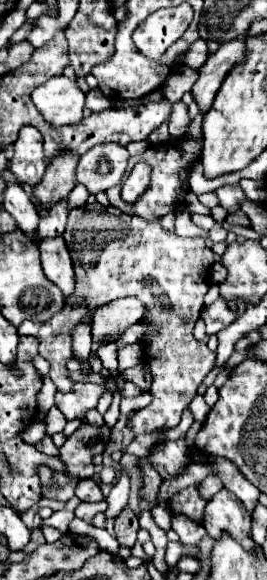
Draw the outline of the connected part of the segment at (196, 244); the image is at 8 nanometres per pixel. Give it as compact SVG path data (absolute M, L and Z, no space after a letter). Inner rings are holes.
M82 206L70 210L64 240L76 272L74 298L68 298L64 310L54 314L48 322L28 320L18 326L18 332L40 340L40 356L50 362L50 378L60 392L66 392L76 384L66 370L66 362L74 358L72 330L84 322L86 312L94 314L100 306L124 296L142 300L146 306L142 322L156 328L154 334L144 336L144 364L148 364L152 372L152 402L132 412L128 428L134 436L140 436L152 430L178 426L184 408L192 402L198 386L216 362L216 352L198 342L192 336L192 328L194 310L200 312L200 304L194 308L194 300L204 300L210 266L221 257L206 248L204 238L180 238L164 230L160 218L138 218L116 206Z

